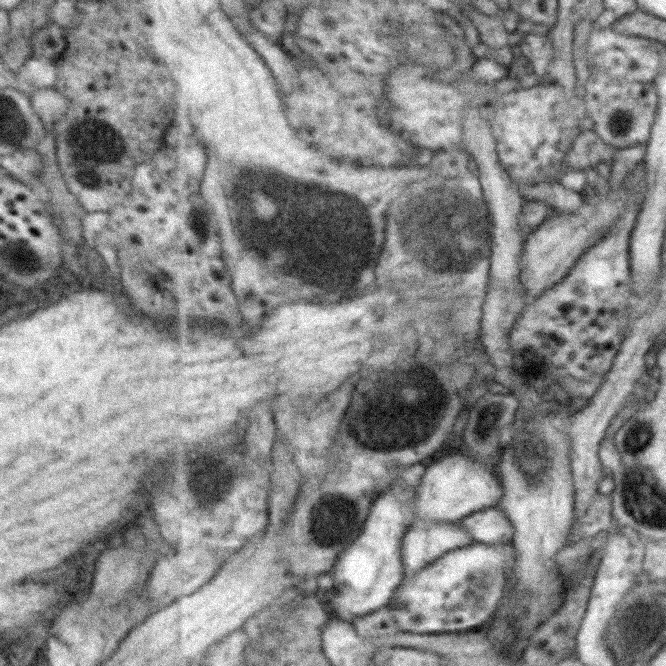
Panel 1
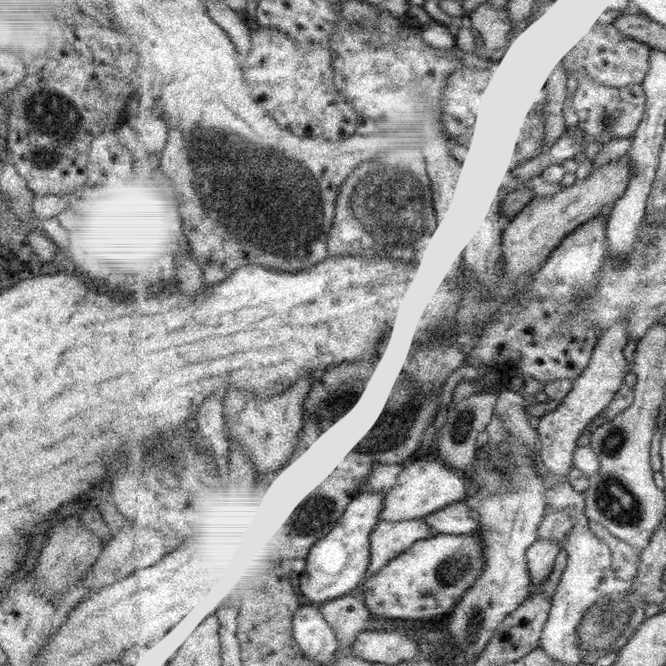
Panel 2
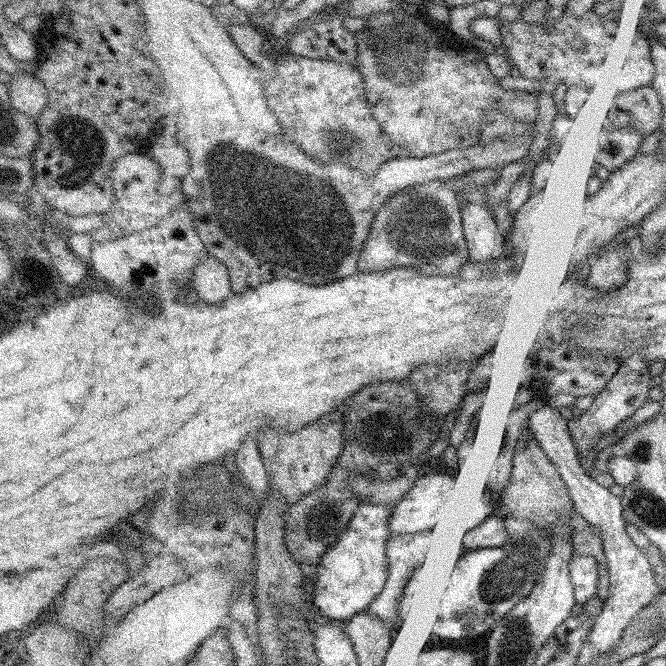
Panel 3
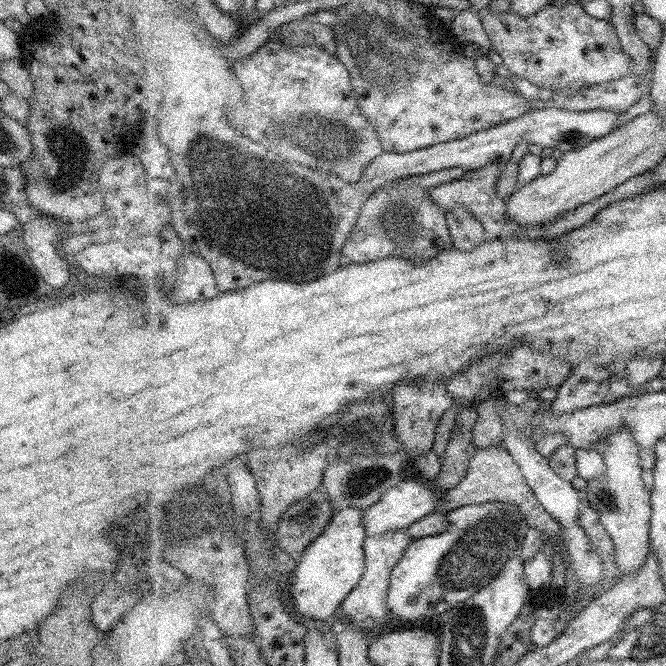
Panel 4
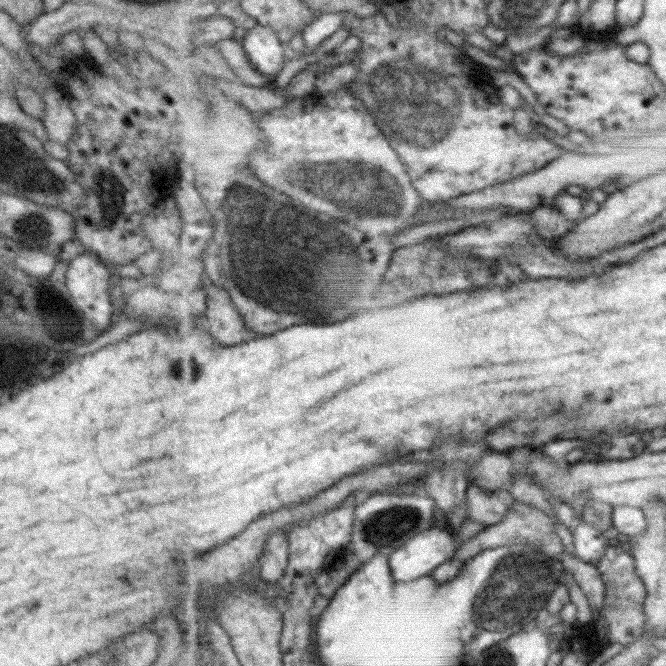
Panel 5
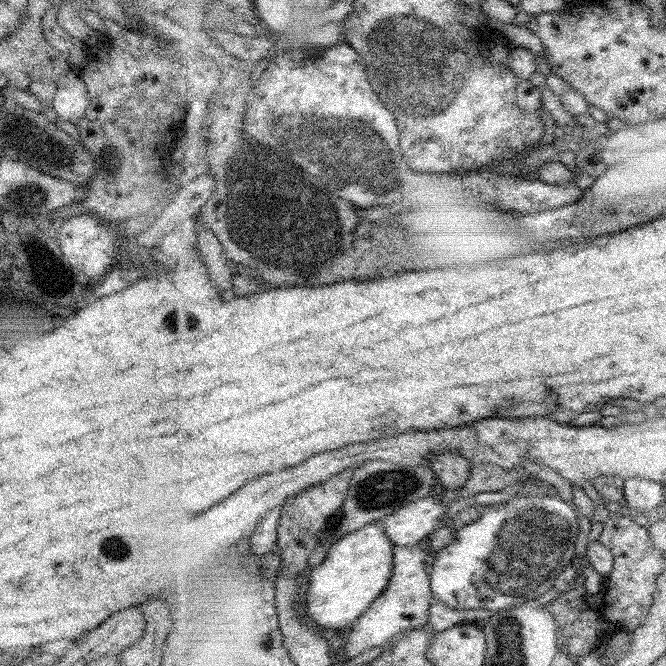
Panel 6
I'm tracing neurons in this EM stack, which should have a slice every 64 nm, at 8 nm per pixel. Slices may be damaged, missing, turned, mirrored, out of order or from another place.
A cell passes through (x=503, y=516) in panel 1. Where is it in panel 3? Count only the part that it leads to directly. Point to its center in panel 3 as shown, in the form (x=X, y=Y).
(x=492, y=533)

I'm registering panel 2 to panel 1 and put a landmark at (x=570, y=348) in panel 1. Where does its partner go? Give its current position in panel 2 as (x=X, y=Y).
(x=547, y=341)

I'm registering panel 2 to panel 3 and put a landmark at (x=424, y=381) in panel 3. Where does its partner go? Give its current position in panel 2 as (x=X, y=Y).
(x=412, y=379)

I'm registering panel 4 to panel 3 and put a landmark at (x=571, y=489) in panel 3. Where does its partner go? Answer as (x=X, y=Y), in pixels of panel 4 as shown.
(x=532, y=479)

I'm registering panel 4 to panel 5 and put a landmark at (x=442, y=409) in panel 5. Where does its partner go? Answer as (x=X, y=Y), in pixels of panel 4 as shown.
(x=410, y=370)

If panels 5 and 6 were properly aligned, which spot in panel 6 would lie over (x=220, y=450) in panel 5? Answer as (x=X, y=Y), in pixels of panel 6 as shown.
(x=217, y=401)

